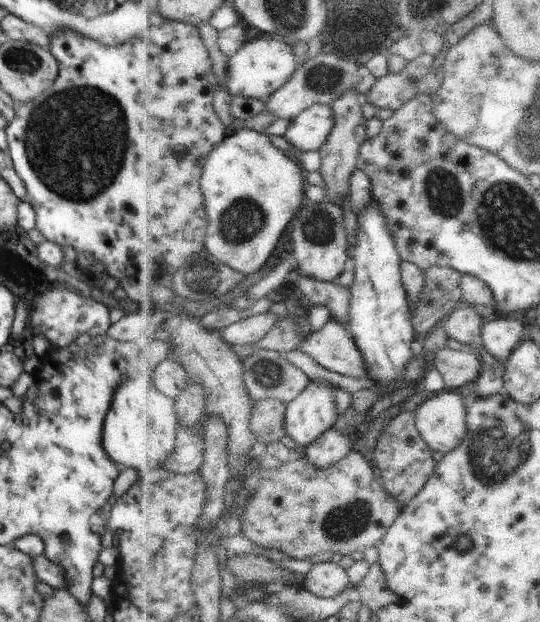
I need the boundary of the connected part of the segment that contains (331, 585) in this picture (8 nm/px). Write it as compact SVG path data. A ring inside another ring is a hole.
M333 560L315 563L307 574L305 587L323 598L337 598L349 588L349 572Z

